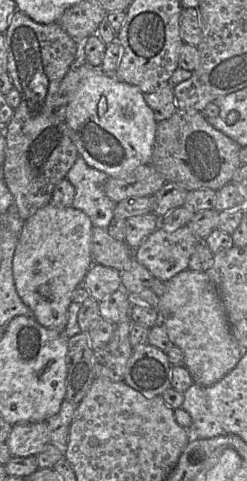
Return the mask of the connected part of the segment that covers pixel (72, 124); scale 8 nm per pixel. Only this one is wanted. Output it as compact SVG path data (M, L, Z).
M87 39L75 40L77 52L72 67L78 68L79 84L73 98L67 104L65 122L79 156L88 166L106 173L109 177L122 178L137 167L150 163L157 122L138 87L117 79L114 74L106 74L100 67L94 67L86 61L86 41Z

